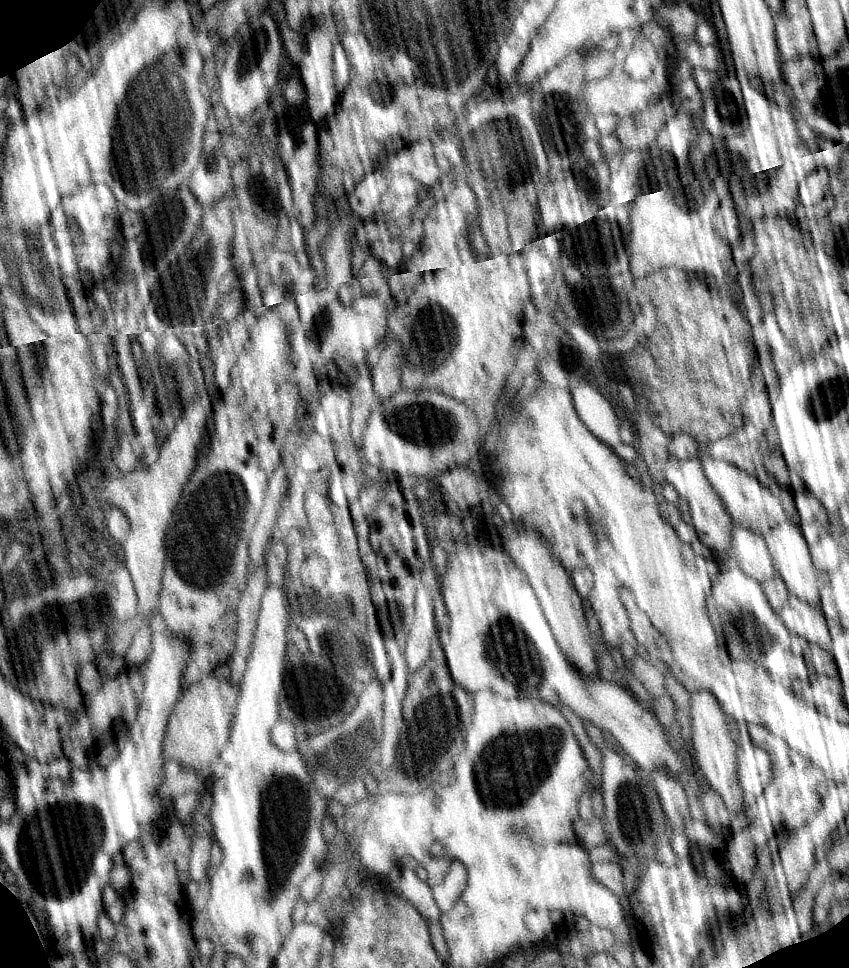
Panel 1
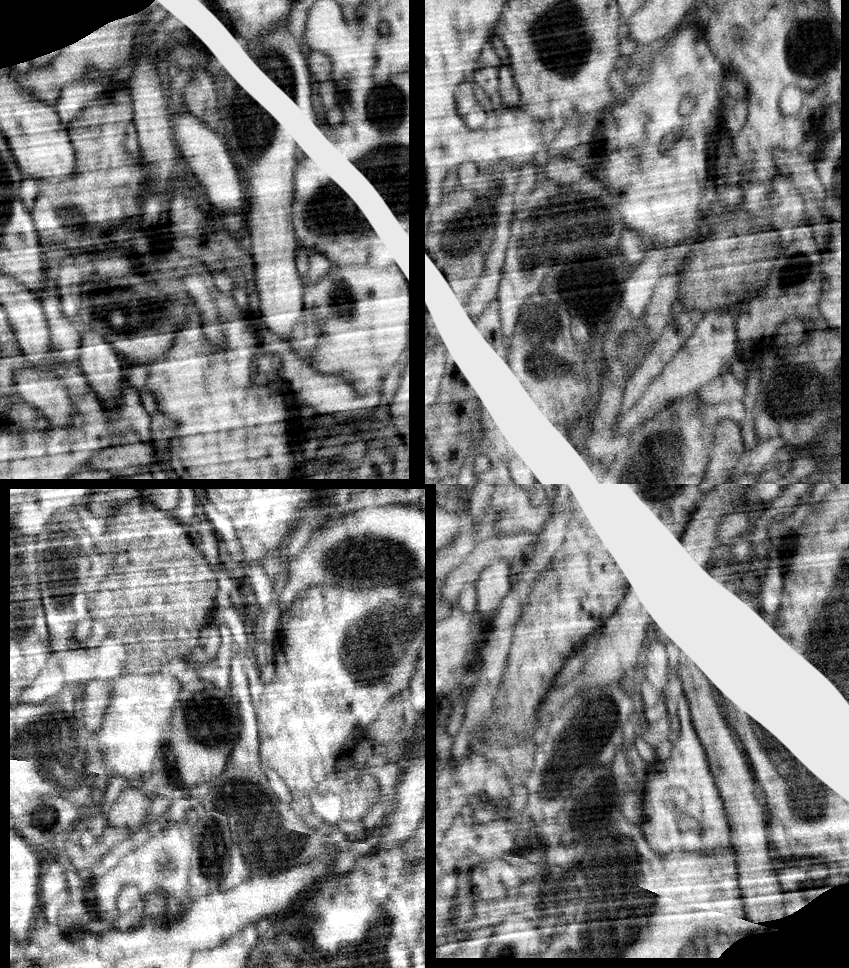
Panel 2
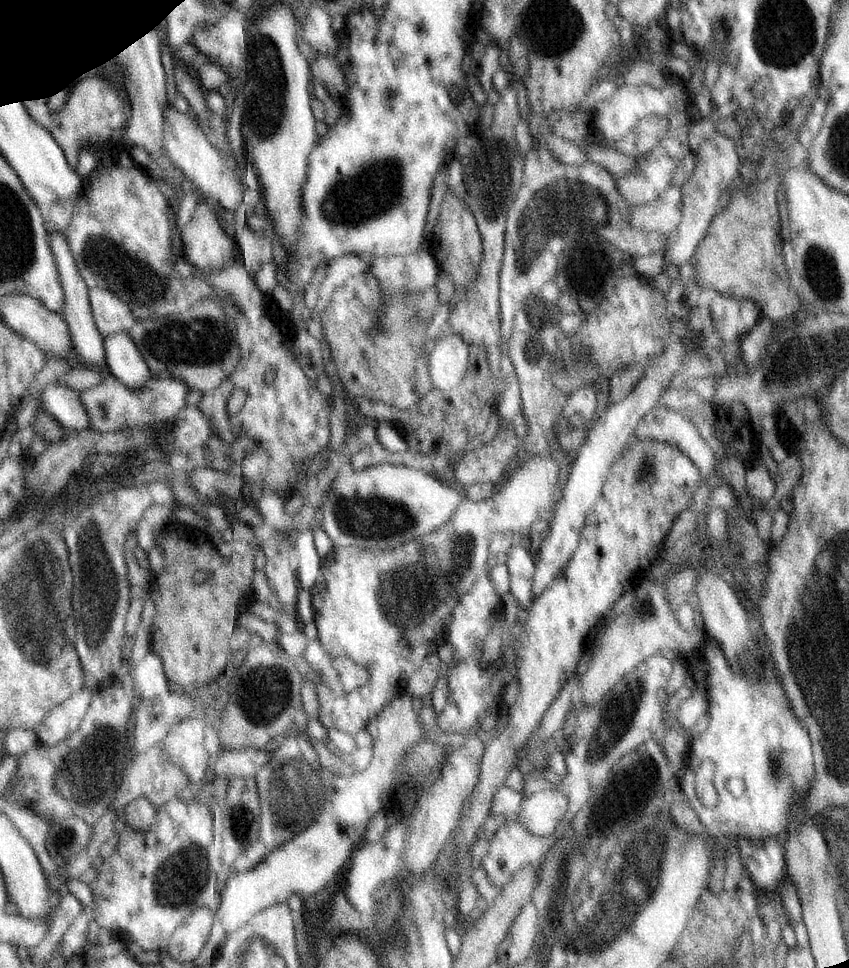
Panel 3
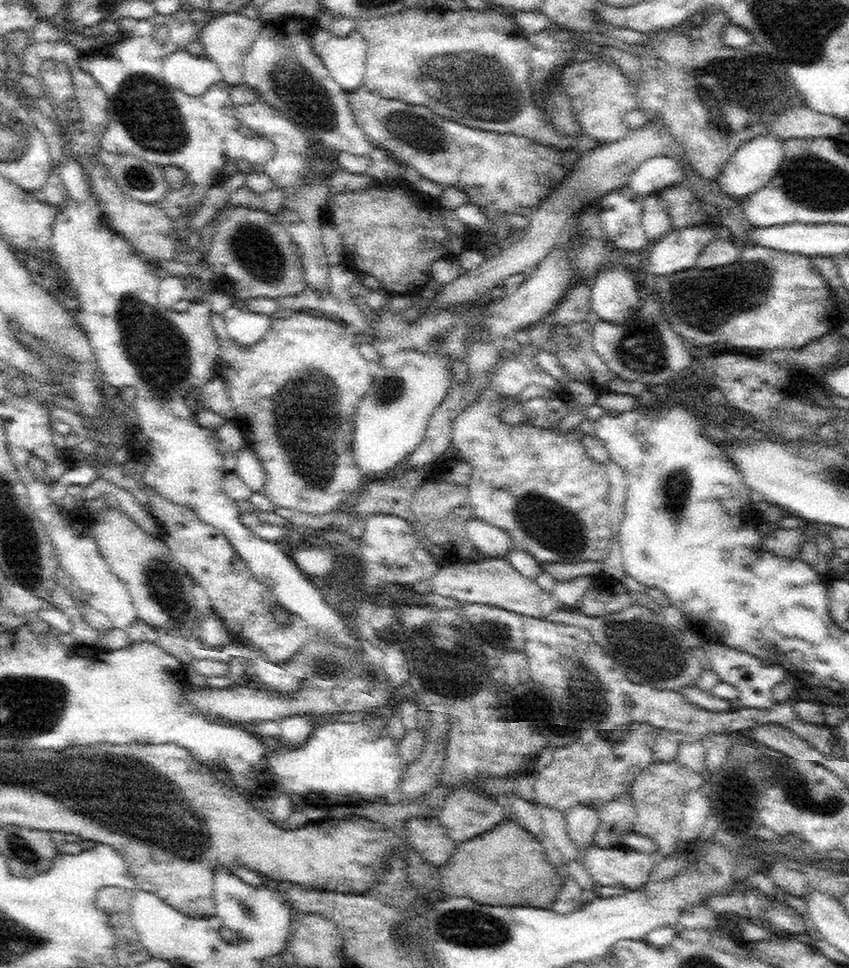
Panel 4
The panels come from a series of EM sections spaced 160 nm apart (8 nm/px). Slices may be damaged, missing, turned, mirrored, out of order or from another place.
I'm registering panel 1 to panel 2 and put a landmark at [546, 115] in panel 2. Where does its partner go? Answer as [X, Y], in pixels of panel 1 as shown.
[373, 856]

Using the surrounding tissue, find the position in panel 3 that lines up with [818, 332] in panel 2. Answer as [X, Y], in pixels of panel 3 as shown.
[813, 305]

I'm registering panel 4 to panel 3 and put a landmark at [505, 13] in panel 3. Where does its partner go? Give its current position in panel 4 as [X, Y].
[798, 724]

